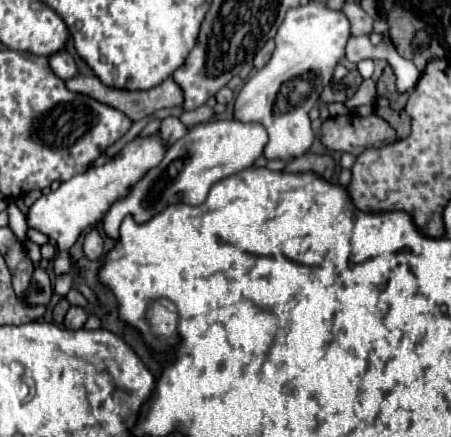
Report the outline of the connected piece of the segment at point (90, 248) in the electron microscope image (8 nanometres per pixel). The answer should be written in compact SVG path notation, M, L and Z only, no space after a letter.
M94 228L92 232L86 234L86 238L84 238L84 254L90 260L98 260L104 254L104 240L102 240L102 234L100 234L98 228Z

